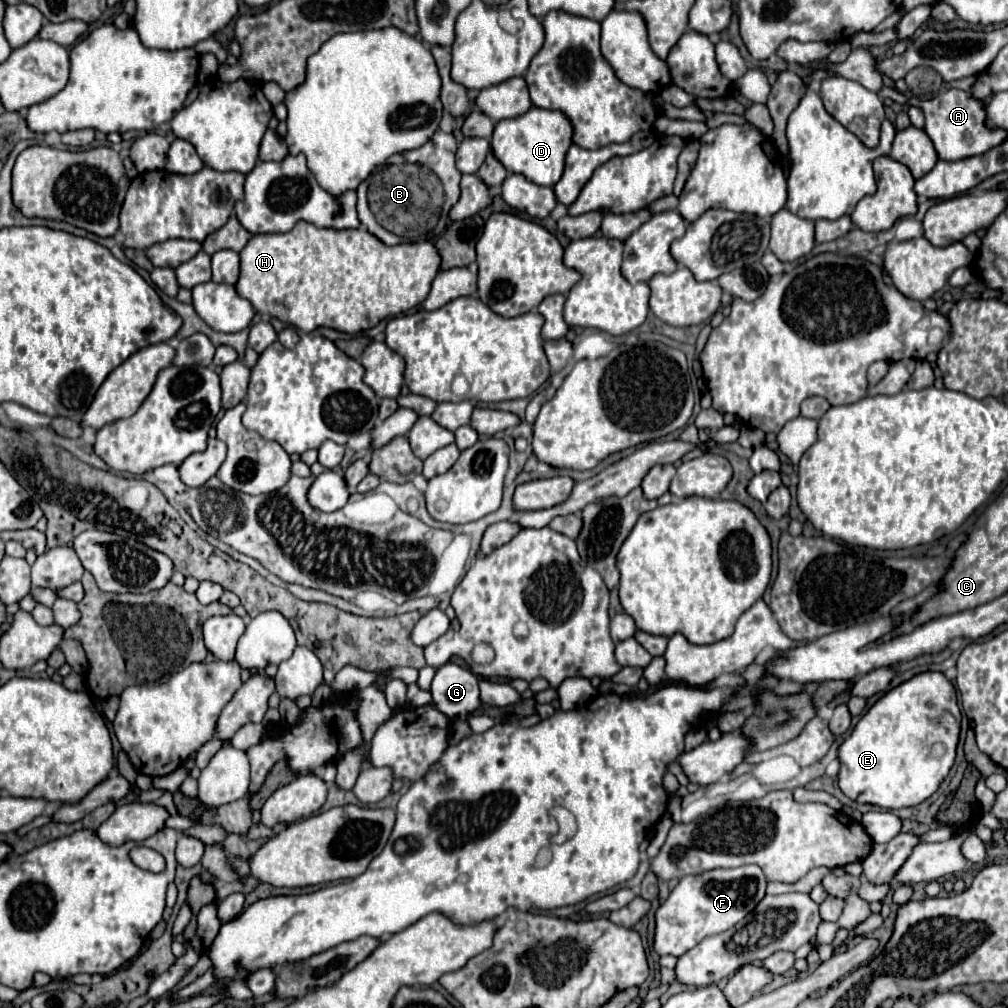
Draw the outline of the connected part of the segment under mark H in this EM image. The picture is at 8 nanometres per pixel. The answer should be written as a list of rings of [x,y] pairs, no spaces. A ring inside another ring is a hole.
[[[298,221],[288,233],[254,235],[240,251],[240,279],[236,291],[248,299],[258,313],[278,317],[292,327],[310,333],[316,327],[332,327],[344,333],[360,333],[372,329],[382,319],[410,311],[420,305],[432,287],[432,279],[440,271],[440,253],[432,241],[402,243],[388,247],[364,227],[358,229],[320,229],[308,221]]]

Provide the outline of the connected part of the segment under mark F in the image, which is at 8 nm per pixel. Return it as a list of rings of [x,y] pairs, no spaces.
[[[756,865],[734,869],[712,869],[700,875],[686,875],[672,889],[668,899],[656,911],[654,951],[658,955],[680,957],[702,939],[724,933],[742,921],[766,895],[766,875]]]

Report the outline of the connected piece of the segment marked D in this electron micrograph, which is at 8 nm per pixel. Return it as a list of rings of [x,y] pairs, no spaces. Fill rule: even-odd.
[[[532,107],[520,117],[502,119],[496,123],[492,135],[492,151],[510,173],[520,173],[526,179],[532,179],[532,183],[554,187],[562,177],[564,157],[572,145],[572,135],[574,127],[562,111]]]

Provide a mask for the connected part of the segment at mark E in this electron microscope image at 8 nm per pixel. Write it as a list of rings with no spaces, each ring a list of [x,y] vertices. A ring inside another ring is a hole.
[[[940,671],[918,673],[912,679],[890,689],[884,697],[880,697],[868,709],[868,713],[862,715],[862,719],[856,723],[850,737],[844,739],[844,743],[838,749],[840,789],[844,791],[846,797],[850,797],[858,803],[870,803],[870,805],[878,805],[882,809],[902,809],[902,807],[918,805],[918,803],[926,801],[948,775],[948,771],[954,763],[958,735],[960,735],[960,709],[956,703],[954,685]],[[938,741],[946,745],[946,755],[940,759],[932,759],[930,747]]]

